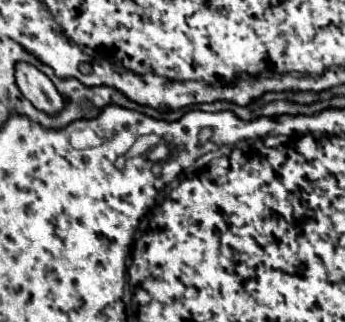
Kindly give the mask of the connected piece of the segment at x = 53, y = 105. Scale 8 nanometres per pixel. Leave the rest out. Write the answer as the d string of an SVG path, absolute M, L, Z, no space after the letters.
M28 63L16 65L16 83L22 91L22 95L40 111L46 111L46 115L58 115L62 111L62 95L58 95L52 81L40 73L36 67Z

